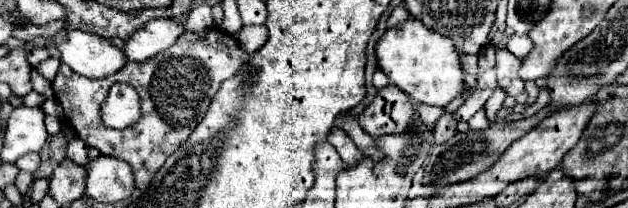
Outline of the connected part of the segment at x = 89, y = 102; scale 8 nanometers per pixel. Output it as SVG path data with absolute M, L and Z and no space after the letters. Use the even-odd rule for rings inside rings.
M203 30L203 32L185 32L177 42L147 60L147 64L125 64L119 72L107 78L85 78L77 72L71 72L67 64L59 66L59 72L53 80L53 92L59 104L63 106L67 124L73 132L89 146L97 148L101 154L125 160L135 176L135 186L145 190L155 172L163 162L187 140L195 126L203 120L215 92L221 82L235 76L235 72L249 60L249 54L239 46L239 42L223 30ZM115 82L125 82L133 86L141 96L141 118L137 124L125 130L109 130L103 126L99 108Z

